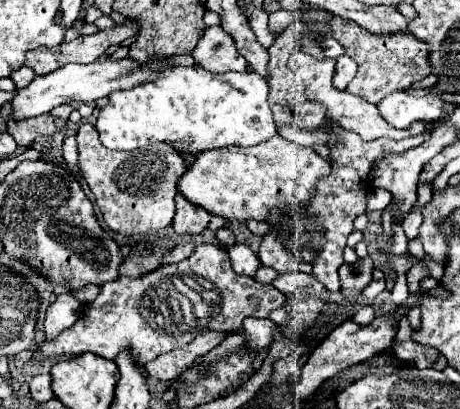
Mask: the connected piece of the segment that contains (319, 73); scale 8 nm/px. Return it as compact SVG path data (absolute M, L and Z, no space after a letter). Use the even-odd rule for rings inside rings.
M299 51L299 53L295 53L295 55L289 59L289 69L291 69L299 79L303 79L307 101L321 103L321 105L325 107L325 119L327 119L327 121L337 123L337 125L343 127L345 131L357 133L357 135L359 135L361 139L365 139L365 141L373 141L373 139L381 139L381 137L399 141L401 137L419 135L419 133L423 133L423 129L425 129L425 123L417 121L417 123L409 125L409 129L399 131L399 129L391 127L385 119L379 117L375 105L371 105L371 103L367 103L365 99L361 99L361 97L357 97L357 95L351 95L351 93L347 93L347 91L337 91L337 89L331 85L331 77L333 77L333 71L335 71L335 59L315 59L315 57L309 57L307 53Z

